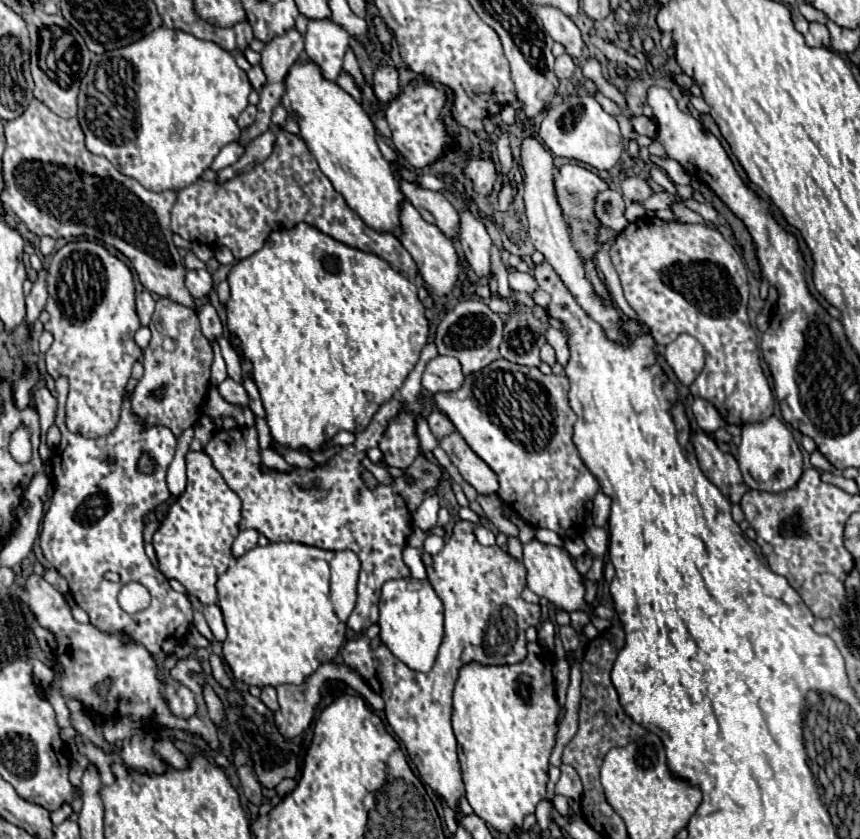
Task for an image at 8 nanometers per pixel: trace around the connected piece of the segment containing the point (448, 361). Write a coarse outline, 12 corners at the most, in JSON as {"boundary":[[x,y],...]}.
{"boundary":[[446,355],[430,359],[422,385],[430,393],[456,391],[464,375]]}

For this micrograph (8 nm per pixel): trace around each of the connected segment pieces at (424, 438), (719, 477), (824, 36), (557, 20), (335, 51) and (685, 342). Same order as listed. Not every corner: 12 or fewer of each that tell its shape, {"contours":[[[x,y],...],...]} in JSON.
{"contours":[[[417,417],[416,432],[423,454],[439,445],[427,421]],[[692,433],[704,475],[740,503],[744,485],[736,459],[710,435]],[[810,23],[810,47],[830,47],[826,25]],[[534,5],[550,37],[580,57],[584,41],[576,23],[556,7]],[[308,19],[306,55],[336,81],[350,35],[332,19]],[[678,335],[664,351],[682,385],[704,367],[704,347]]]}

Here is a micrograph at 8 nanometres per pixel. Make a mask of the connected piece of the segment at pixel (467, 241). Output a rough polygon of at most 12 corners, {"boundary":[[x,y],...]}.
{"boundary":[[460,211],[458,239],[478,277],[490,271],[492,239],[484,223]]}

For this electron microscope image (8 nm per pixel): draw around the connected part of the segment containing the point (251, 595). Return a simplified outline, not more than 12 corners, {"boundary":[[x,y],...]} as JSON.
{"boundary":[[270,543],[216,581],[236,681],[300,685],[356,605],[352,551]]}

